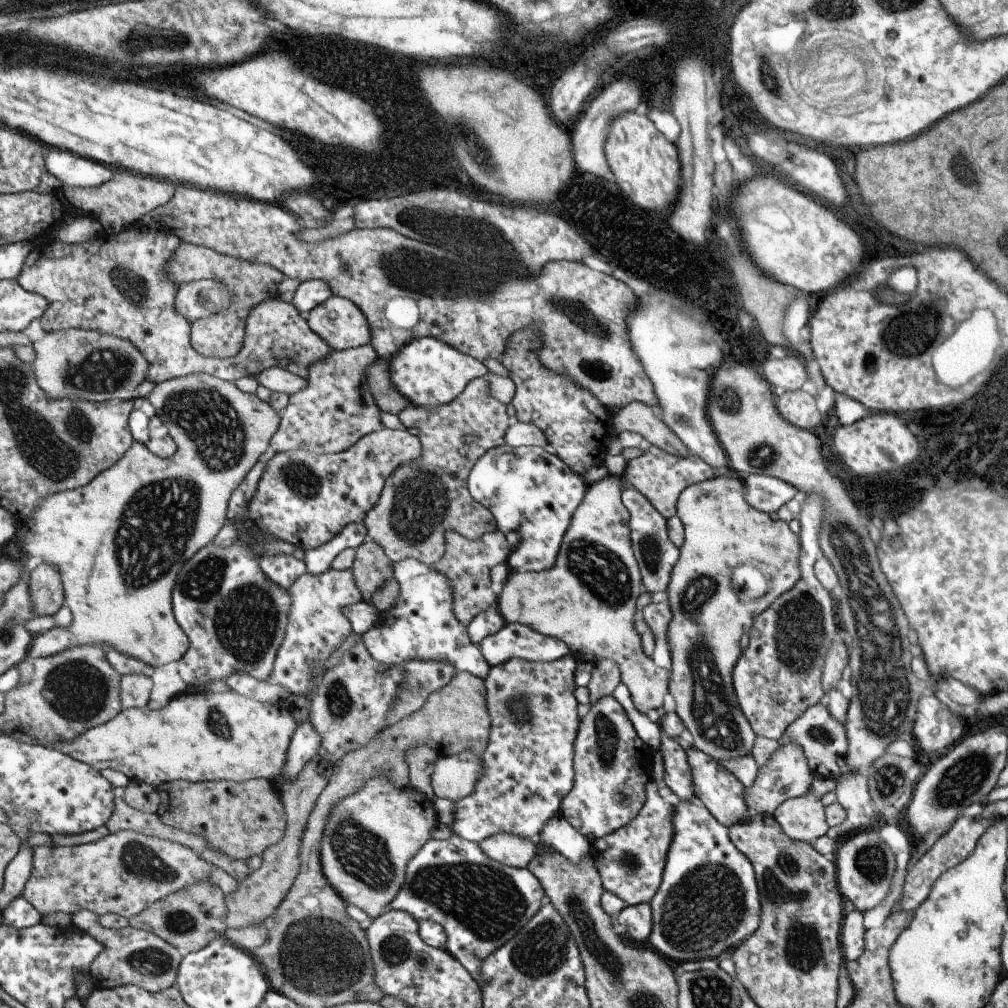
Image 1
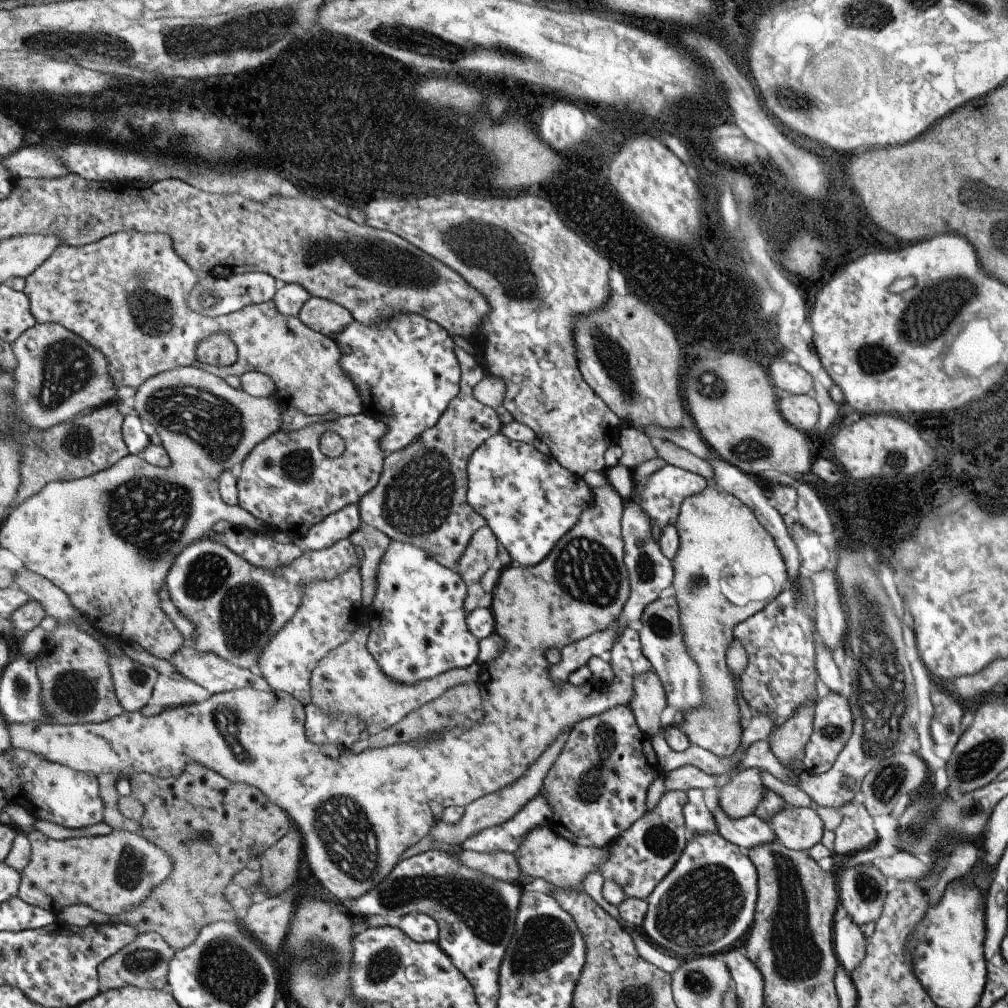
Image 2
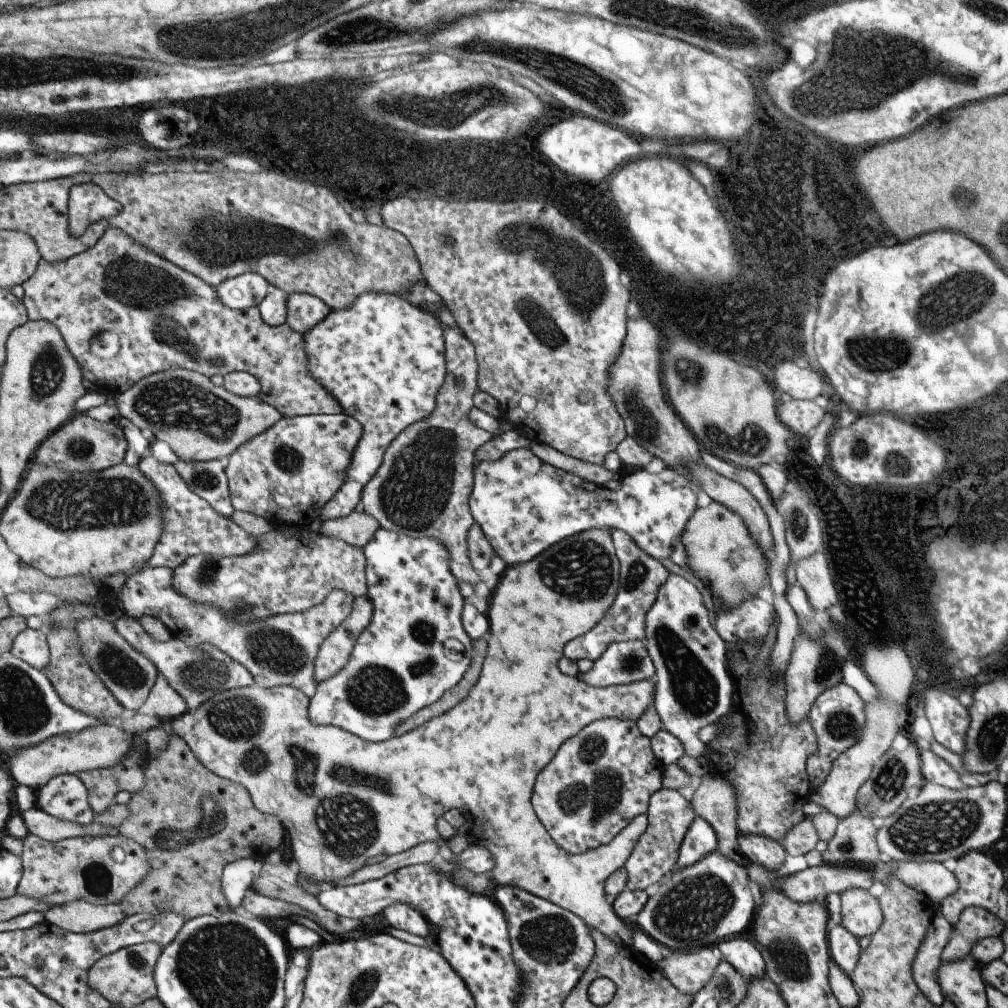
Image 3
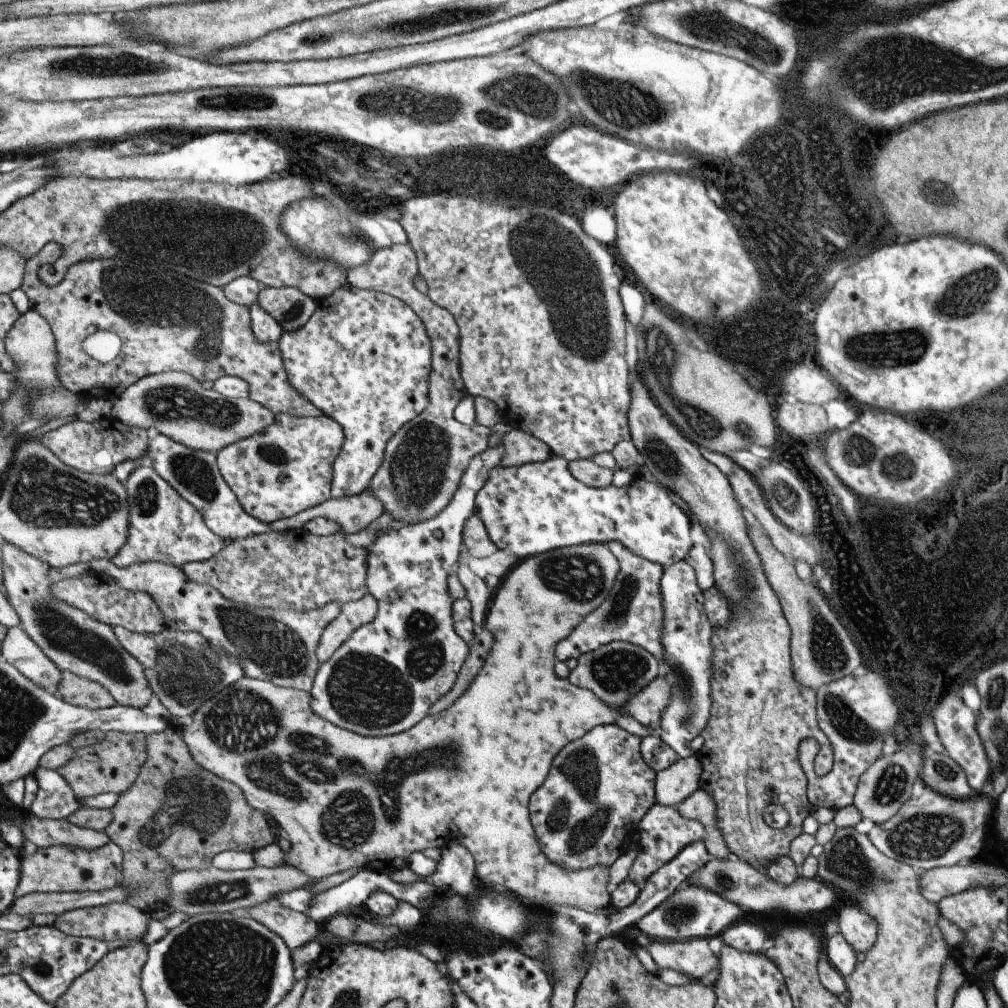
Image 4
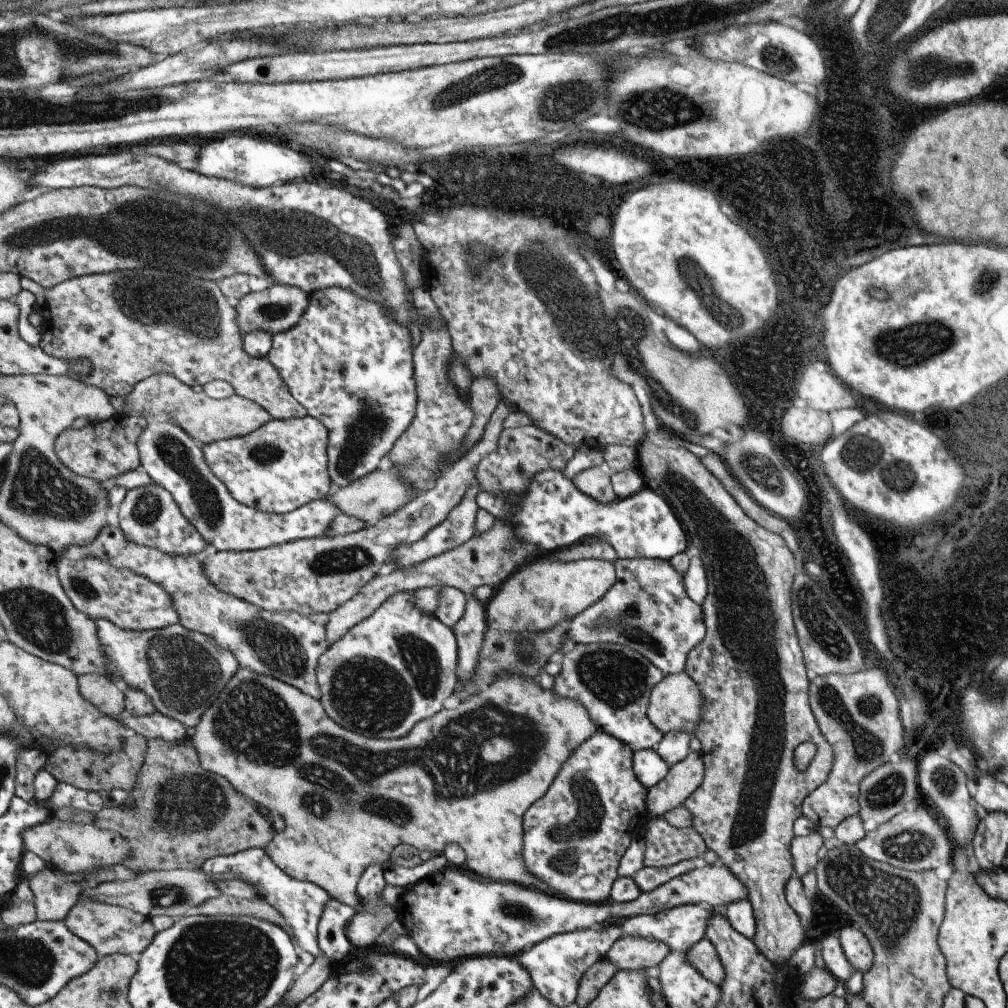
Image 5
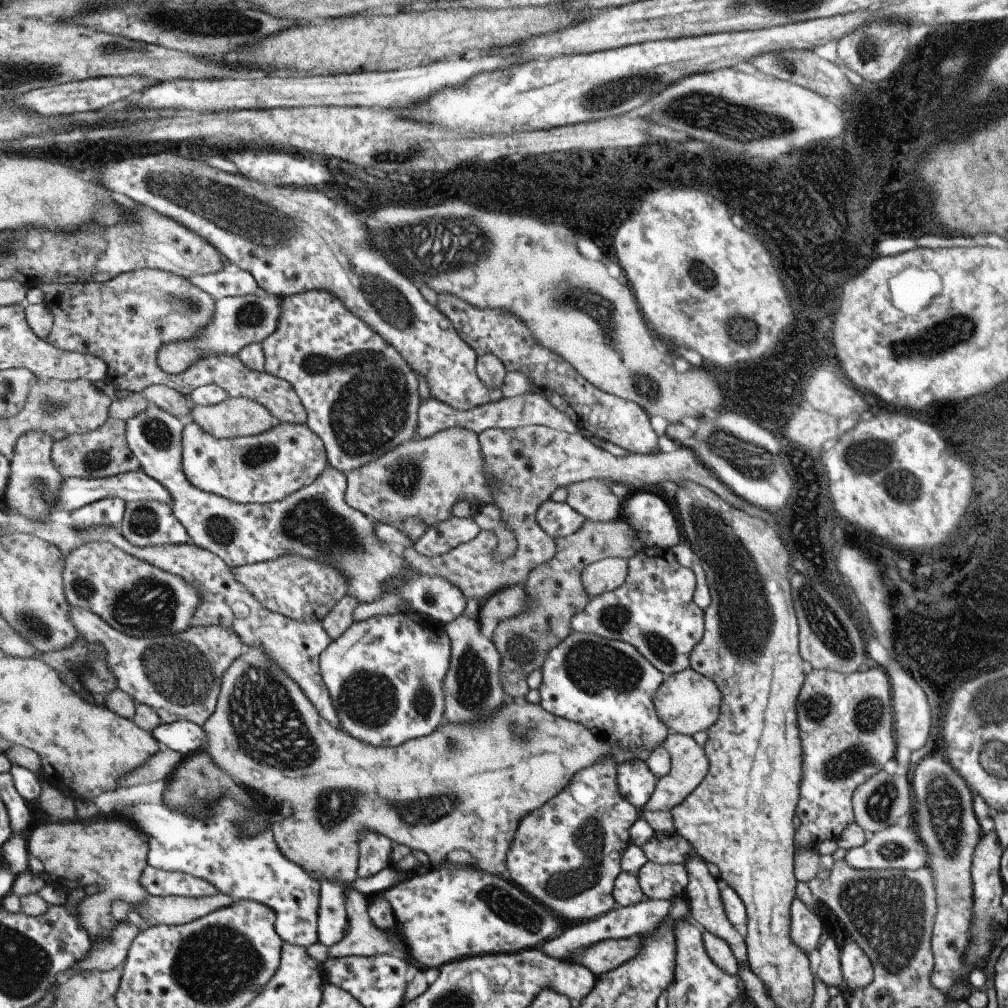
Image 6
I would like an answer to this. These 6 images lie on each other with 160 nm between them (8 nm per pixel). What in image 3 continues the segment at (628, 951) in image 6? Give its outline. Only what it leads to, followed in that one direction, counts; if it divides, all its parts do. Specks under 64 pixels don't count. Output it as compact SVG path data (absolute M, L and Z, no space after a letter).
M711 946L697 952L672 952L656 963L660 973L672 986L687 996L694 996L709 980L717 966L717 956Z

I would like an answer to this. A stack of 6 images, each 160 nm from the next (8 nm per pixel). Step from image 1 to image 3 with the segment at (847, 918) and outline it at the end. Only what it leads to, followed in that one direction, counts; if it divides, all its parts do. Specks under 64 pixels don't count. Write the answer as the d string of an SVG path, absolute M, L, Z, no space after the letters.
M838 925L827 930L826 944L830 961L849 977L860 954L858 940Z

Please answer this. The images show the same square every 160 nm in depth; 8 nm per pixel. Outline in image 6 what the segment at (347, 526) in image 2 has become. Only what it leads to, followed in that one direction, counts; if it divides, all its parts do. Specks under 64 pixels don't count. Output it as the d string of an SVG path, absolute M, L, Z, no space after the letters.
M306 291L289 297L278 297L278 301L280 302L279 325L271 333L271 336L261 343L266 354L266 371L286 380L294 387L302 406L306 409L305 423L325 444L326 458L329 464L343 474L349 473L350 470L358 469L360 466L379 458L382 454L392 451L395 447L411 441L415 436L416 410L420 403L419 395L417 395L417 380L415 373L411 371L395 347L386 343L379 334L367 326L367 323L364 324L337 297L327 291Z

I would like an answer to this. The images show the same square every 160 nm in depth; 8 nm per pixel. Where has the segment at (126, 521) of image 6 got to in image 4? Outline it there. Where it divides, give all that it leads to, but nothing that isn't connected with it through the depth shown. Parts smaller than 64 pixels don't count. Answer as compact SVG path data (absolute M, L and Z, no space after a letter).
M154 465L137 467L137 470L131 473L126 485L128 486L131 509L130 541L122 546L117 557L112 558L115 566L127 568L149 561L159 561L182 569L192 562L213 558L216 554L221 553L229 543L235 541L224 539L214 533L206 523L204 514L186 498L183 498L183 495L179 494L179 491L175 490L175 487L166 478L163 478L158 470L155 470Z

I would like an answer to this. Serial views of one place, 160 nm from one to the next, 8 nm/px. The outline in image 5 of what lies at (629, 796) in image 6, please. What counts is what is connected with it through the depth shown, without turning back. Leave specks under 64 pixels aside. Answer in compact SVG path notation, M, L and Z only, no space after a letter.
M653 749L634 750L631 760L635 776L647 790L657 784L667 774L669 768L667 762Z

